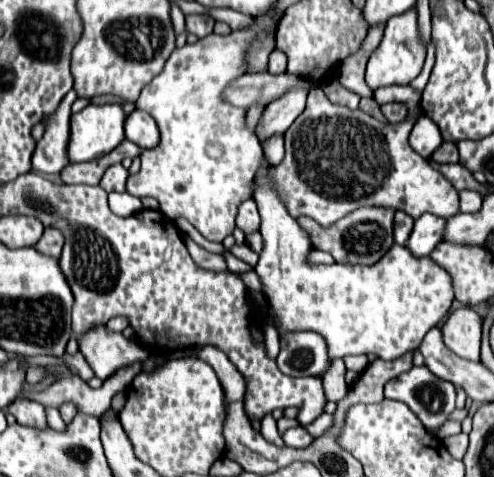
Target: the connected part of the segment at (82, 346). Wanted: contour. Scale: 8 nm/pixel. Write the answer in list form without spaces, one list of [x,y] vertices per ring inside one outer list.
[[[97,327],[89,335],[79,335],[79,351],[95,371],[99,379],[111,377],[119,367],[147,359],[149,353],[131,339],[125,339],[121,333],[107,331],[107,327]]]

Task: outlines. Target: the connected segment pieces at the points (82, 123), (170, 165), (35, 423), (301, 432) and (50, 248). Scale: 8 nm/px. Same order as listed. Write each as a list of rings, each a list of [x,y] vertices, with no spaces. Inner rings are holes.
[[[87,105],[83,111],[71,115],[71,131],[69,131],[69,163],[83,163],[97,159],[109,151],[113,151],[123,139],[123,121],[125,113],[119,105]]]
[[[273,9],[255,19],[253,27],[233,31],[231,35],[207,35],[195,45],[175,49],[165,63],[165,69],[141,91],[137,107],[147,111],[159,125],[161,141],[157,147],[141,153],[141,169],[131,173],[125,191],[135,197],[153,197],[159,201],[161,211],[169,219],[187,219],[205,239],[223,241],[235,229],[235,215],[239,205],[251,195],[251,181],[261,167],[261,143],[245,127],[245,109],[223,103],[221,93],[227,83],[247,71],[245,53],[257,31],[265,31],[273,25]]]
[[[15,399],[5,407],[7,413],[15,415],[17,423],[21,425],[31,425],[31,427],[47,427],[45,419],[45,409],[41,403],[31,401],[31,399]]]
[[[297,425],[297,427],[293,427],[293,429],[287,429],[281,437],[283,437],[285,445],[295,447],[295,449],[303,449],[303,447],[311,445],[311,441],[313,441],[313,437],[311,437],[301,425]]]
[[[53,227],[45,229],[41,239],[35,243],[35,249],[49,255],[49,257],[59,257],[61,247],[63,247],[63,235],[61,235],[61,231],[57,231]]]

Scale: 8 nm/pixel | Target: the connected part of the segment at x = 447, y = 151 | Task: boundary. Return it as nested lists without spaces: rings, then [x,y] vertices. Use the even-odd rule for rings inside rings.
[[[441,143],[441,147],[437,147],[437,151],[431,157],[437,163],[459,163],[459,153],[455,143]]]

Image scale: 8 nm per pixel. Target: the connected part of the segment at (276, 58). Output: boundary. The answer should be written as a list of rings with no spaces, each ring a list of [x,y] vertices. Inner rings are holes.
[[[273,51],[271,53],[271,57],[269,57],[269,73],[273,73],[273,75],[277,75],[277,73],[285,73],[285,67],[287,67],[287,57],[285,57],[285,53],[283,51]]]

